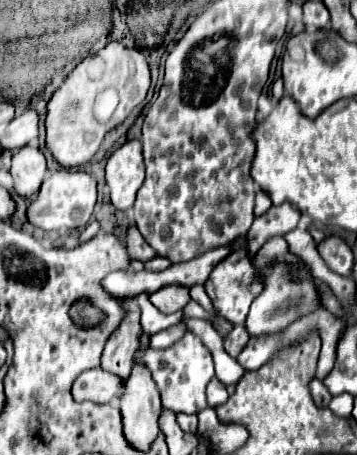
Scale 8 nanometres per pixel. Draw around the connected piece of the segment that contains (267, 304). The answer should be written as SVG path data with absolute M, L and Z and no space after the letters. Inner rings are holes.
M272 237L262 246L262 255L266 253L266 260L251 260L253 266L262 277L262 293L250 305L250 313L246 317L246 331L250 337L272 335L284 331L288 325L298 321L300 317L324 307L320 301L320 293L308 275L308 265L294 253L288 251L284 237ZM266 251L266 252L265 252ZM270 265L270 267L268 267Z

